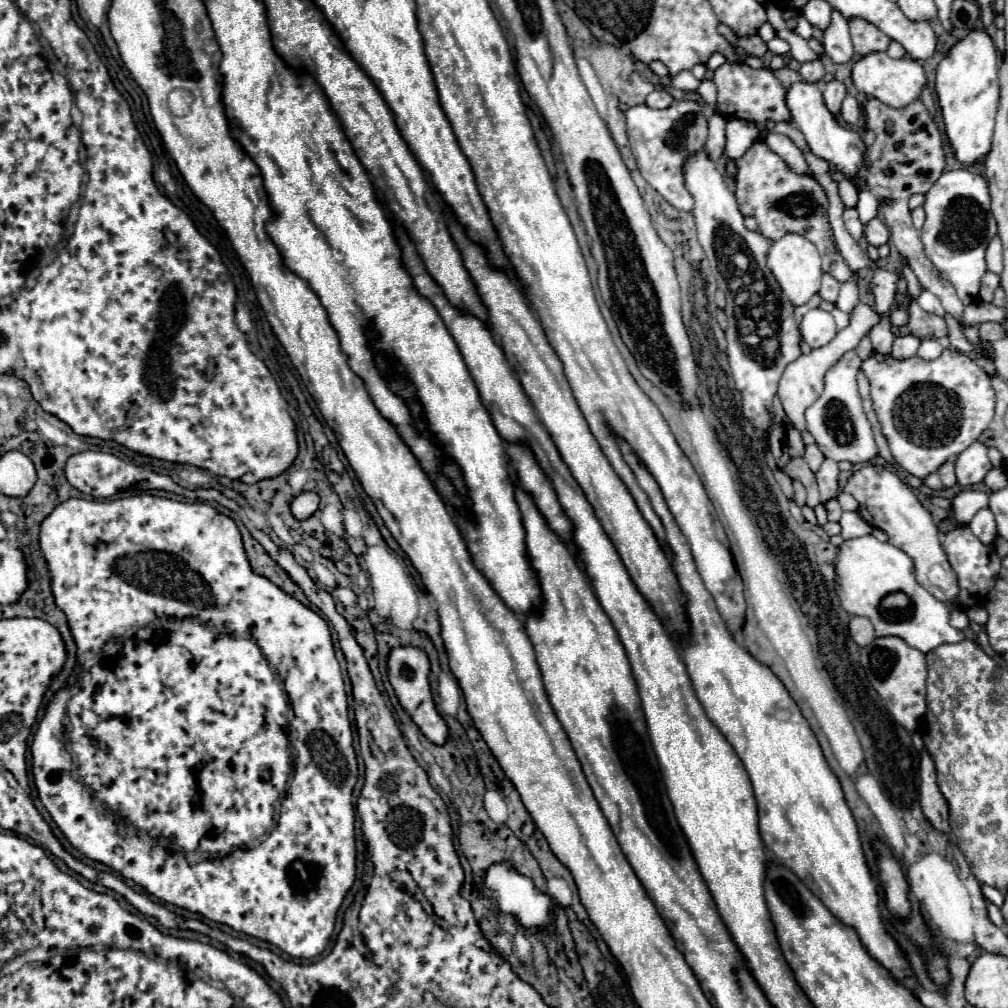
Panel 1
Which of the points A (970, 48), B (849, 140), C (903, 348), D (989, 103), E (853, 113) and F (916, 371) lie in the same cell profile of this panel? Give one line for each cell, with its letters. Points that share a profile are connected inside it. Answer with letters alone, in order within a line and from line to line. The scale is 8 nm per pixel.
A D
B
C
E
F

